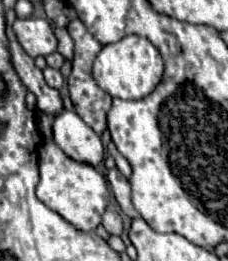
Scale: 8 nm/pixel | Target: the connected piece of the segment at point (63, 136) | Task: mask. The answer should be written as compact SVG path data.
M63 111L53 121L53 139L63 153L79 163L97 167L103 163L105 149L99 135L73 111Z

